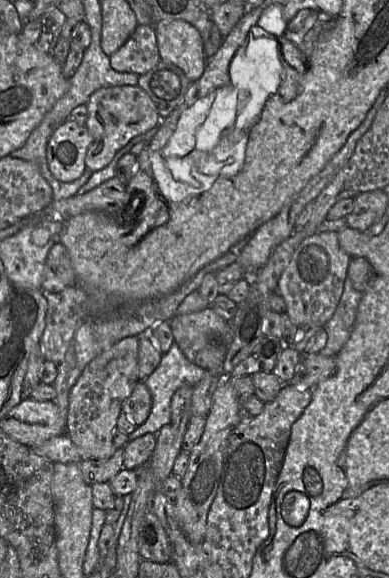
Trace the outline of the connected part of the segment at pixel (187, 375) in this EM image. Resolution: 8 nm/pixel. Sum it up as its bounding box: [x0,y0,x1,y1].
[128,342,206,441]

